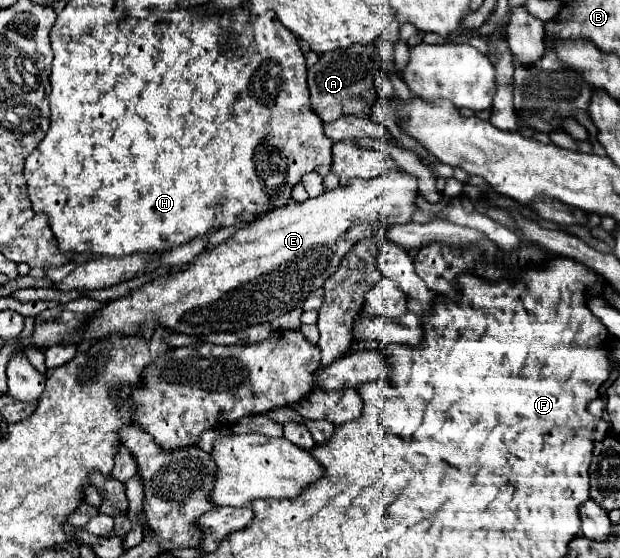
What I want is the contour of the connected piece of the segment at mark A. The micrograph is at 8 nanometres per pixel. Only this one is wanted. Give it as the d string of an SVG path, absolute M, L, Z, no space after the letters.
M351 45L347 49L323 53L319 61L307 71L311 103L319 113L321 121L335 121L343 115L367 117L375 103L375 75L381 69L381 57L377 47L371 45Z

